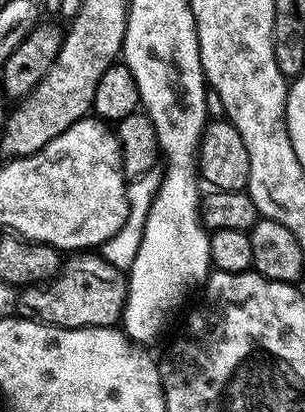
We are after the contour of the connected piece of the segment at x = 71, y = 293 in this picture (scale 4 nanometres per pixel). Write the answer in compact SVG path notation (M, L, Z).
M81 253L64 264L56 279L40 287L30 285L20 288L17 297L17 315L35 319L38 323L50 323L52 327L117 327L121 322L121 309L125 306L125 295L129 291L124 270L109 264L97 253Z

